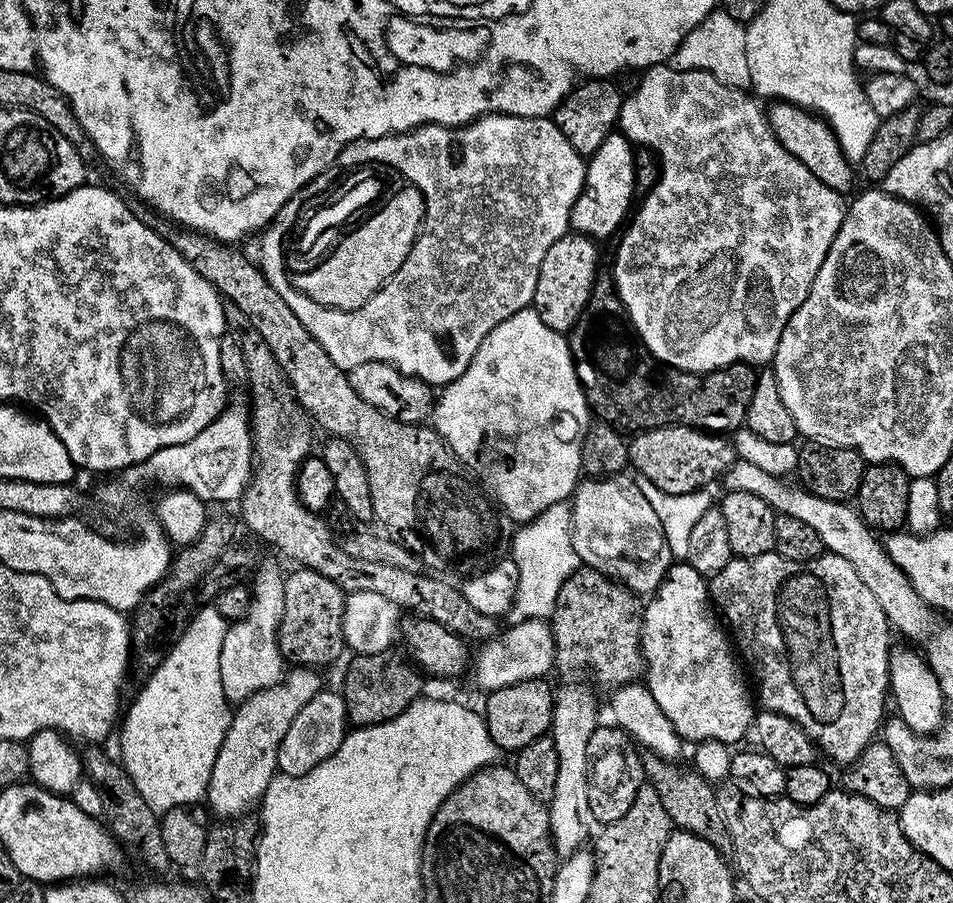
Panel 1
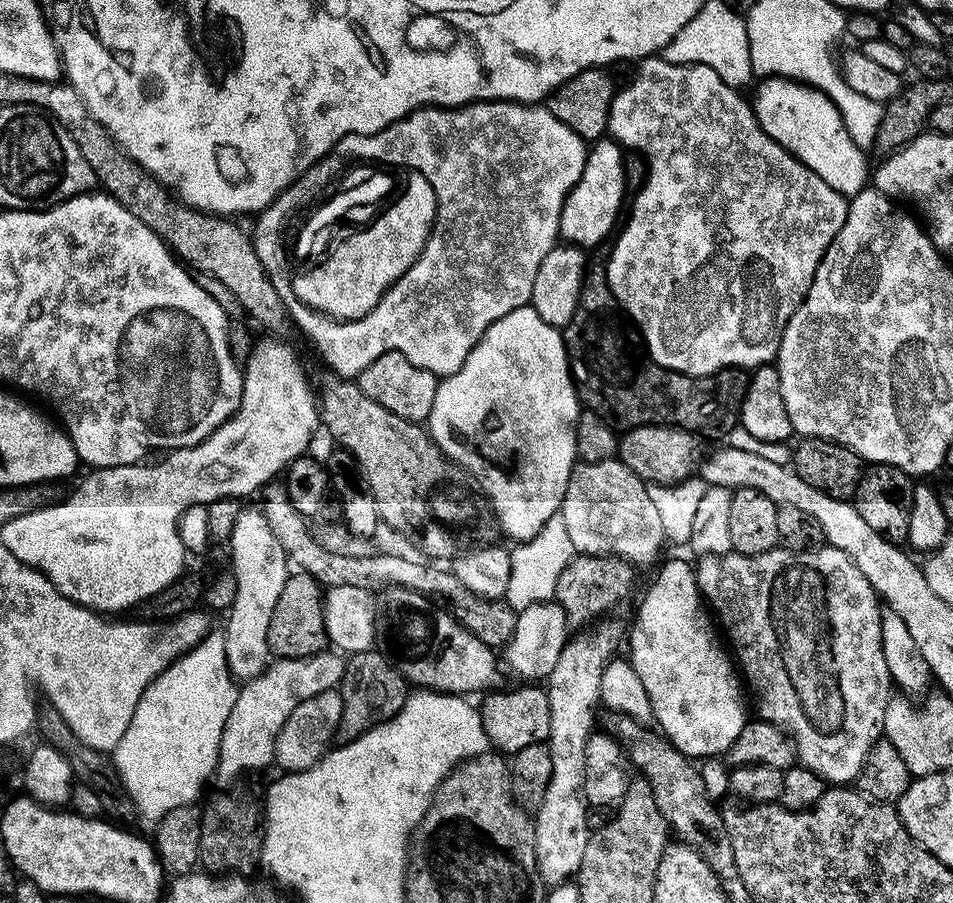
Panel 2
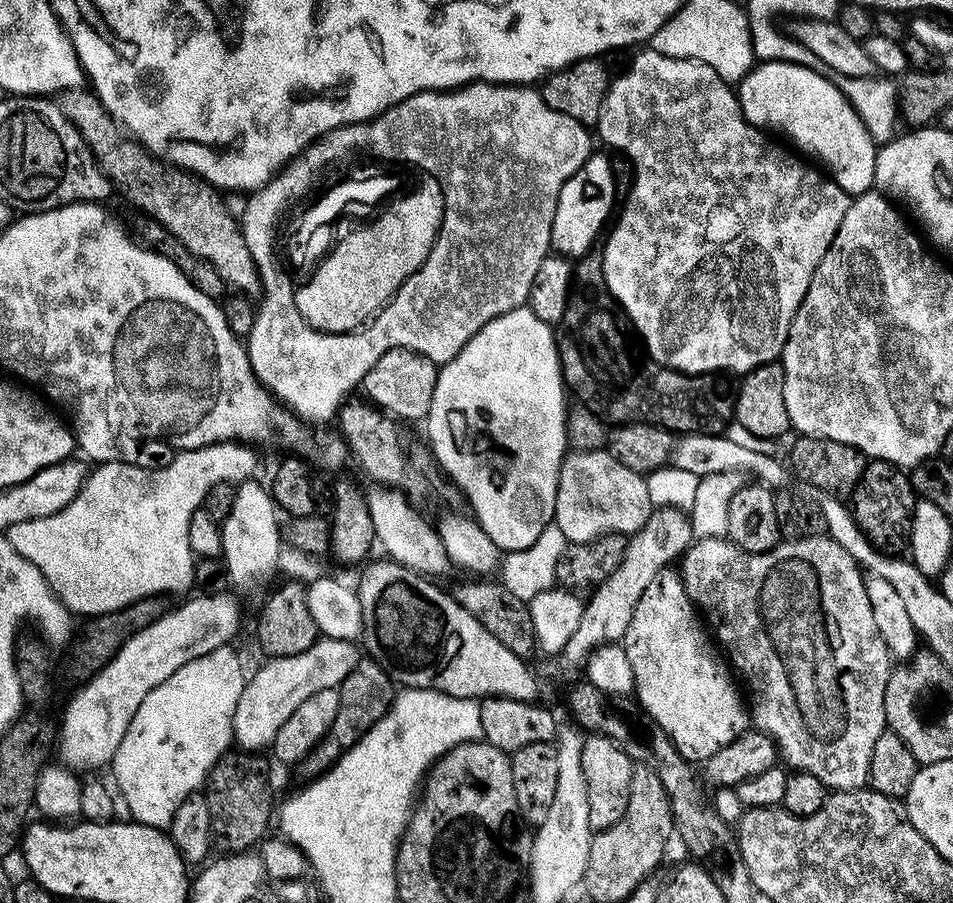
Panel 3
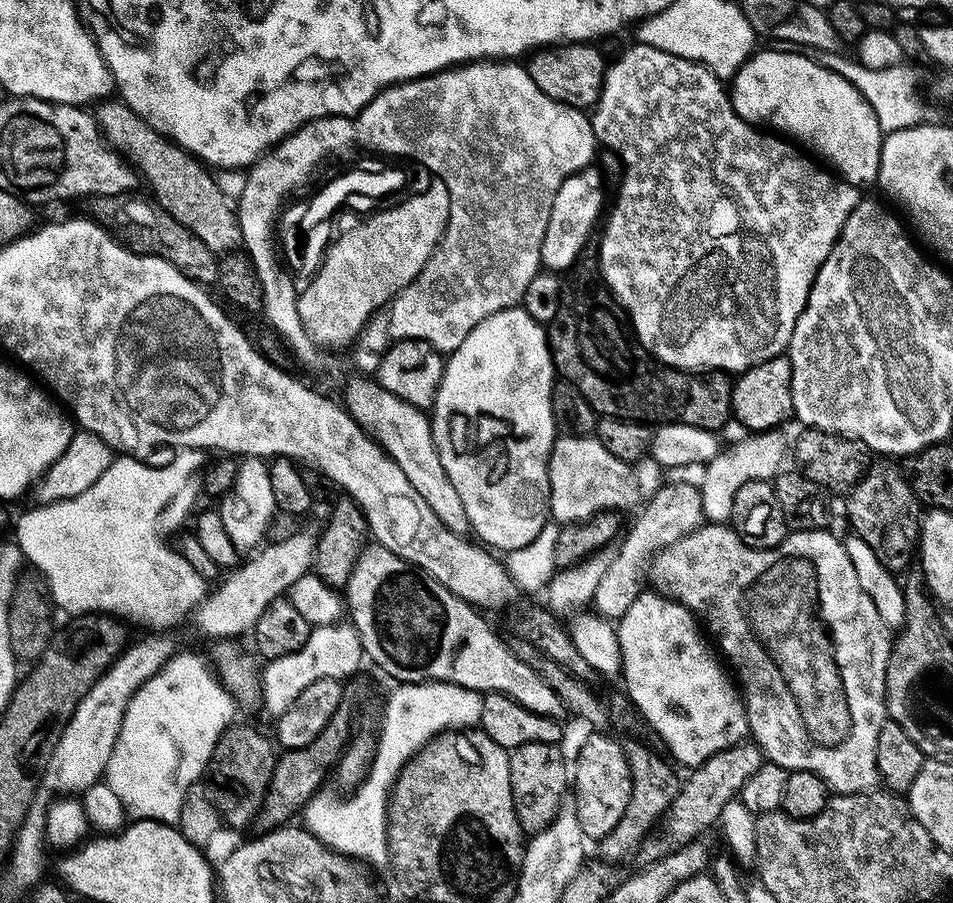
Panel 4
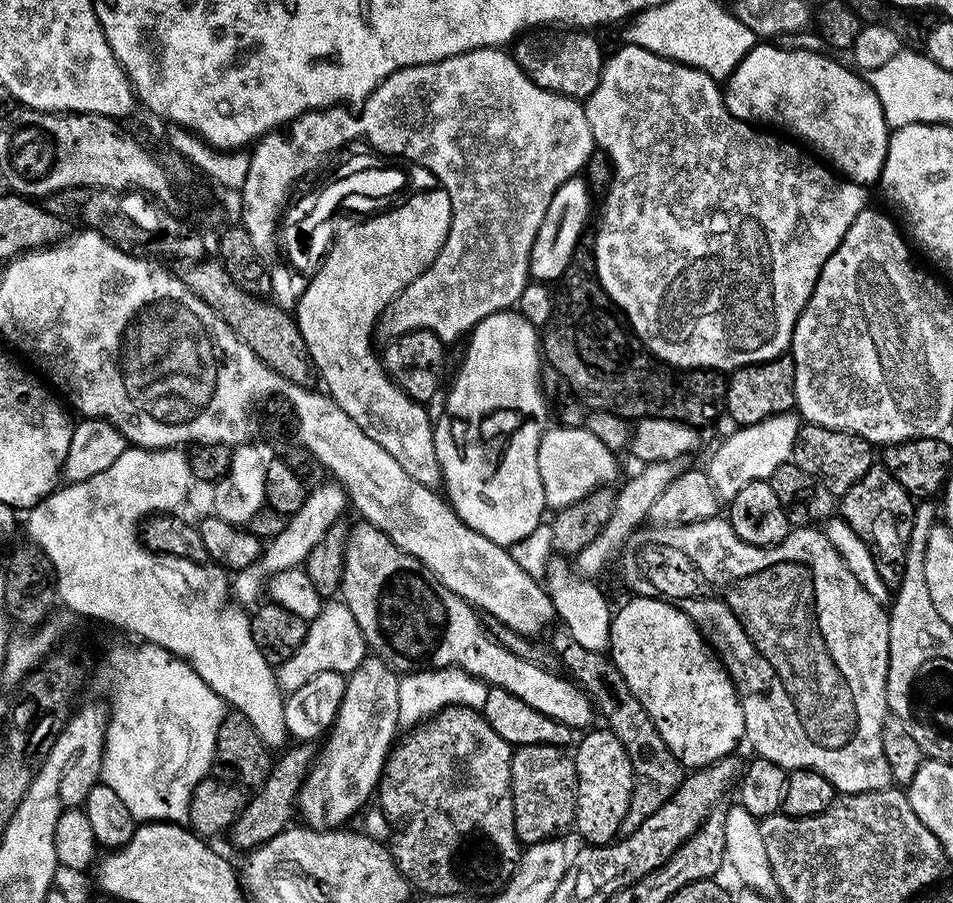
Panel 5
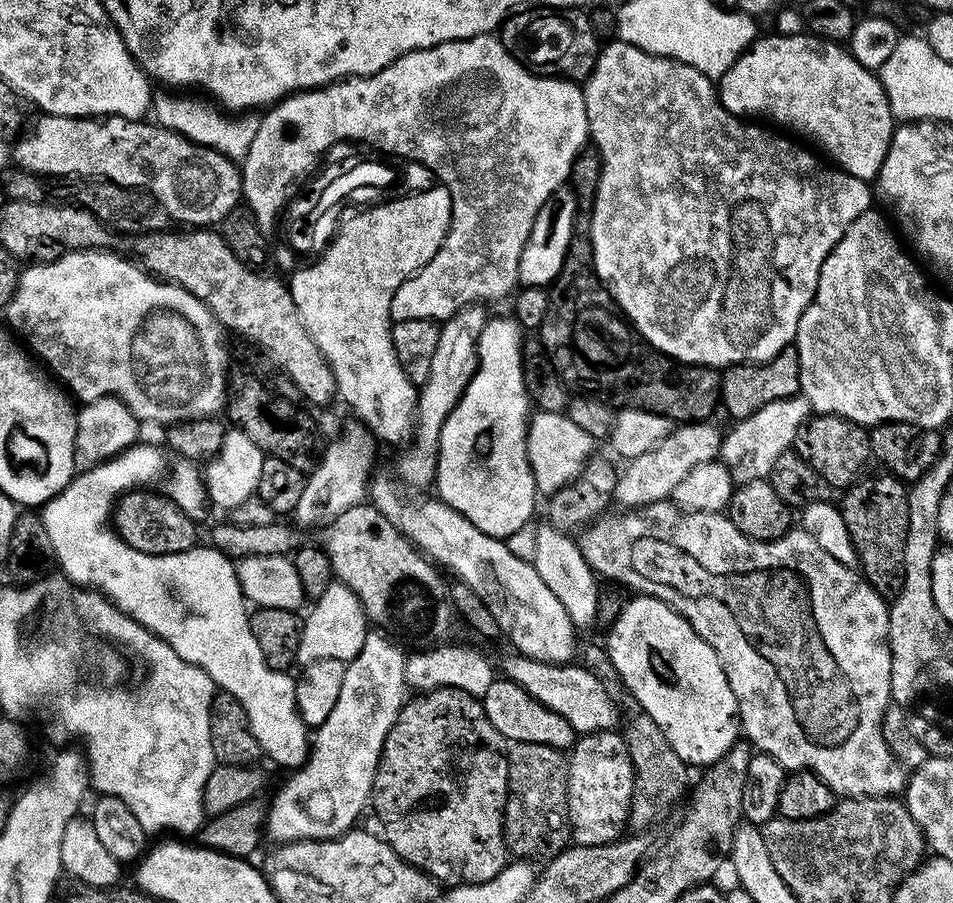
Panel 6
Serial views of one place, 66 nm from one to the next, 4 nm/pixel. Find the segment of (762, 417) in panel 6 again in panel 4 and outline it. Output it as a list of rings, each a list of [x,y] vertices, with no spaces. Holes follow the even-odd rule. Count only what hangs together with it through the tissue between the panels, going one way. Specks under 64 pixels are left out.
[[[759,432],[746,436],[746,439],[734,446],[723,449],[706,465],[705,481],[700,485],[700,497],[705,519],[709,523],[727,523],[732,516],[734,495],[747,482],[767,480],[776,477],[783,467],[784,454],[788,452],[788,440],[786,444],[782,432]]]

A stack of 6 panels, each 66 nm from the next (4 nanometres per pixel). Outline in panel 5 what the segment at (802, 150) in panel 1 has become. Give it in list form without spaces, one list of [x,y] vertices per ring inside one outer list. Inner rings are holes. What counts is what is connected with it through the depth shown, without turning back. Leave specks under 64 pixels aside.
[[[757,43],[728,77],[723,93],[730,114],[760,126],[785,128],[809,149],[817,148],[841,177],[856,184],[875,185],[886,162],[890,129],[882,102],[878,102],[867,79],[847,63],[839,64],[820,52],[779,48],[776,44]]]

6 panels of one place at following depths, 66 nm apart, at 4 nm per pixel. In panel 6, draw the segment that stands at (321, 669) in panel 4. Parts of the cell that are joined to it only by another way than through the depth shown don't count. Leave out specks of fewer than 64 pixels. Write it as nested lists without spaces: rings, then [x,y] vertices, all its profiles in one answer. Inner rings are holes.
[[[333,582],[324,593],[315,597],[312,613],[303,621],[298,646],[297,661],[301,665],[312,664],[322,658],[334,658],[349,662],[354,659],[370,631],[368,615],[360,600],[345,584]]]

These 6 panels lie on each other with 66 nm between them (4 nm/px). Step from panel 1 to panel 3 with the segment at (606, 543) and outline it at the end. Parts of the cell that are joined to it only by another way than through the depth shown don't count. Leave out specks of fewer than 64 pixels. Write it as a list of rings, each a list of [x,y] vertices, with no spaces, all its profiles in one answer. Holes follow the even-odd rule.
[[[606,450],[569,451],[560,467],[554,517],[554,523],[558,530],[562,530],[565,541],[588,544],[611,532],[634,534],[646,526],[654,511],[654,503],[644,480],[647,479],[641,473],[630,470],[630,466],[622,466],[622,462]]]

